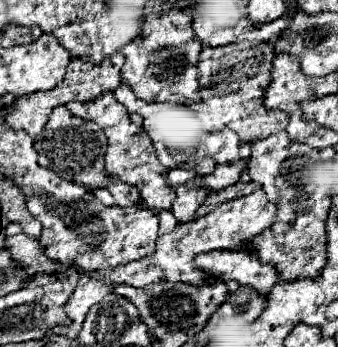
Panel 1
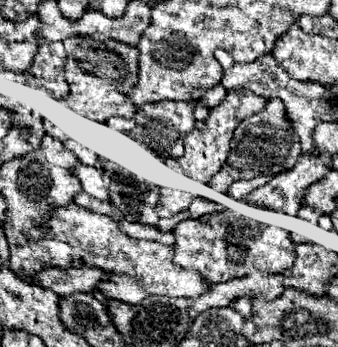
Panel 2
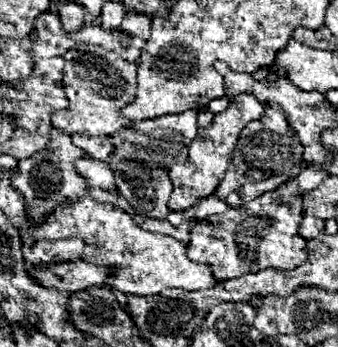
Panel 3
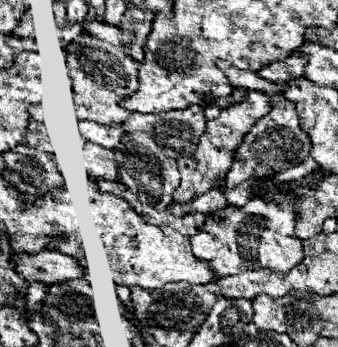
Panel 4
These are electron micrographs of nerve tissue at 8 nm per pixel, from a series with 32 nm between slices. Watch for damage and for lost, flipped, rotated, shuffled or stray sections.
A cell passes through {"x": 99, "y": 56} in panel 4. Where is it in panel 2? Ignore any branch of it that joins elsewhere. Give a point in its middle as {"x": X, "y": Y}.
{"x": 95, "y": 69}

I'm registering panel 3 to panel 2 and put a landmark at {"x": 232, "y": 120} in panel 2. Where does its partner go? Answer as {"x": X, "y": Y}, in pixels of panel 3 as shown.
{"x": 237, "y": 125}

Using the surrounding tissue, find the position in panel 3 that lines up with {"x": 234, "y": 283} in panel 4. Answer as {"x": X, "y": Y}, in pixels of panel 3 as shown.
{"x": 230, "y": 288}

